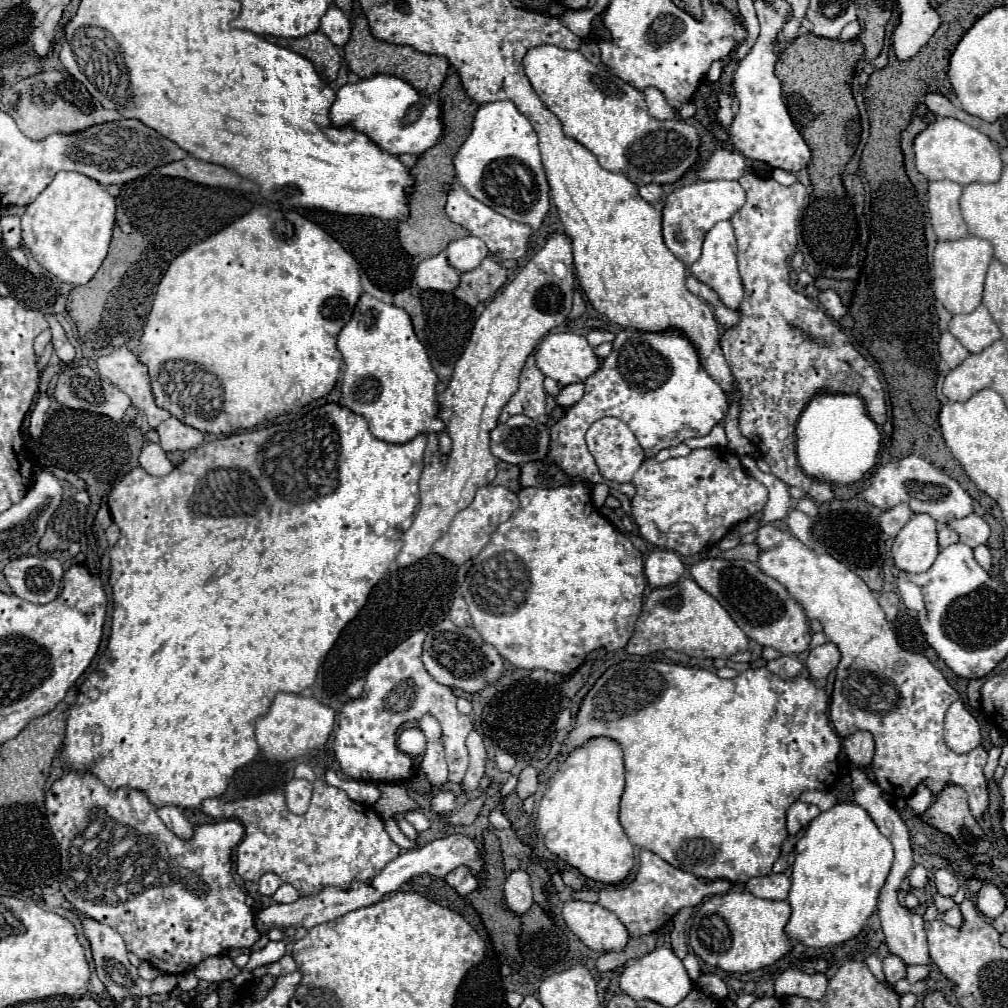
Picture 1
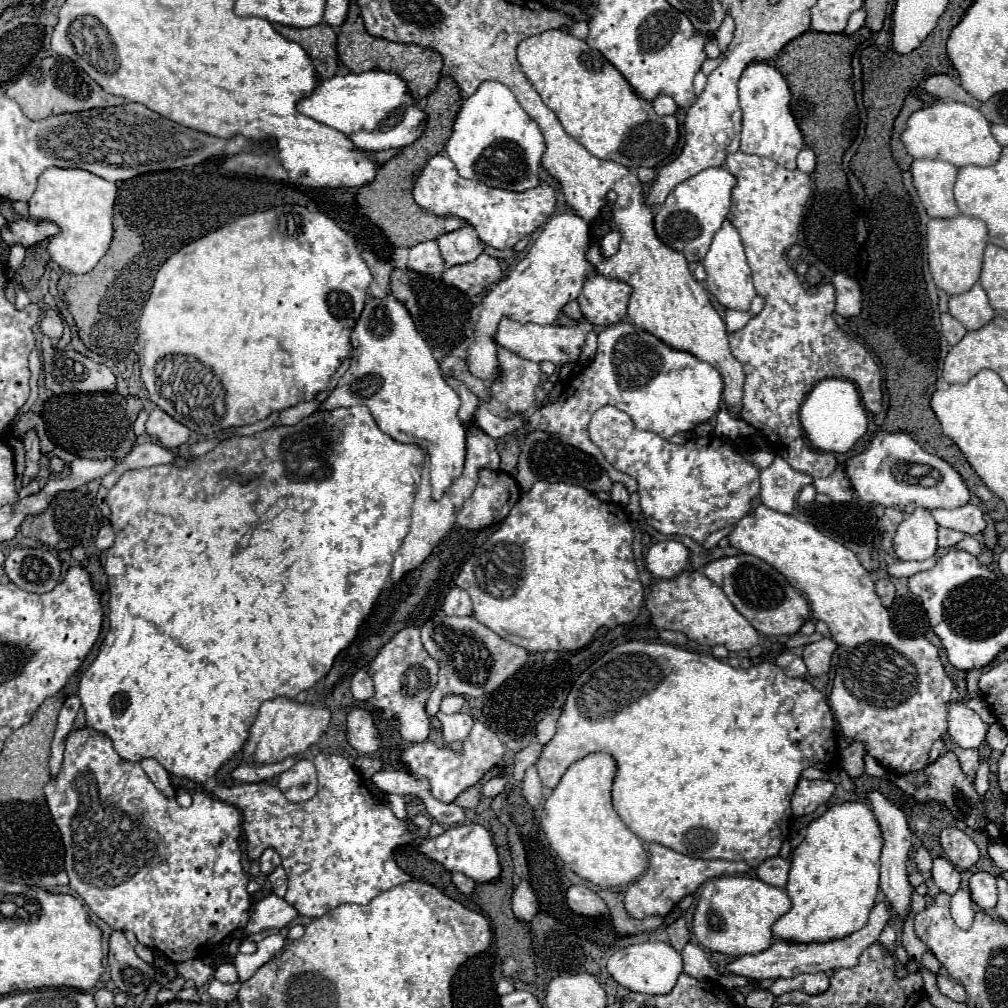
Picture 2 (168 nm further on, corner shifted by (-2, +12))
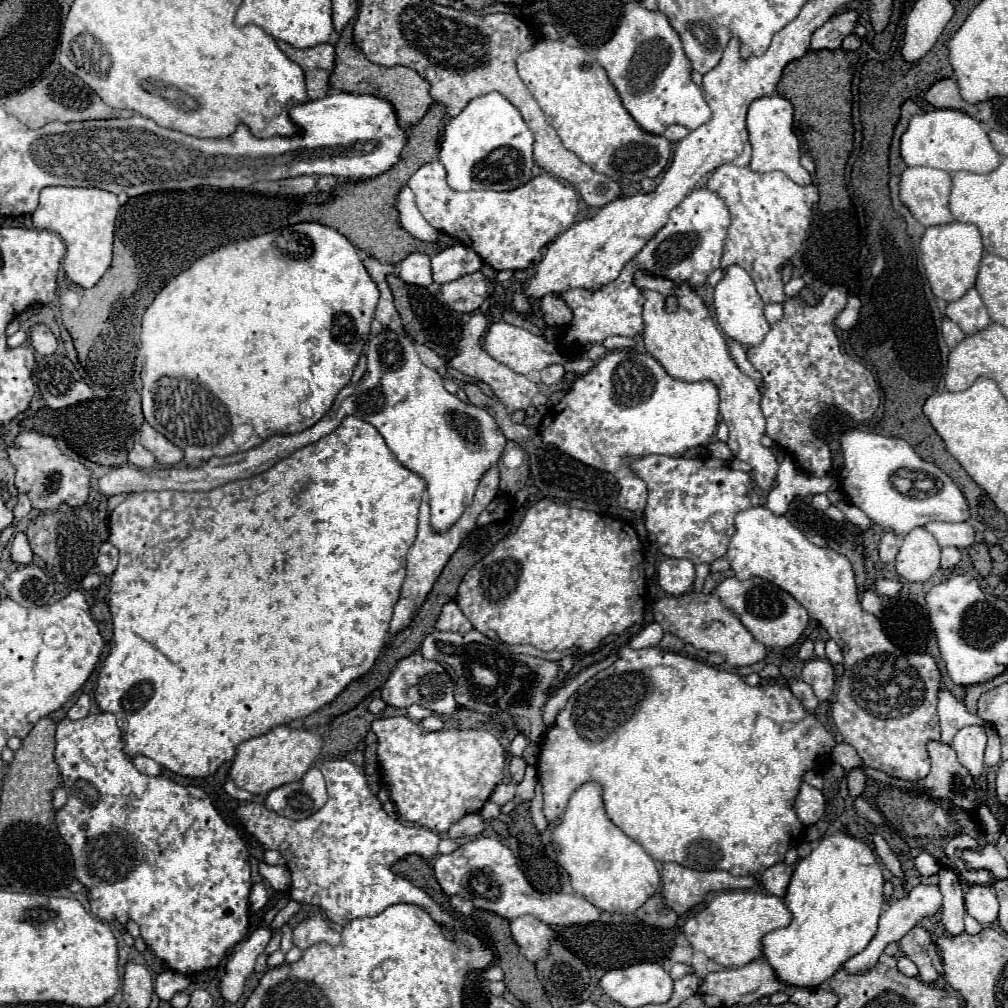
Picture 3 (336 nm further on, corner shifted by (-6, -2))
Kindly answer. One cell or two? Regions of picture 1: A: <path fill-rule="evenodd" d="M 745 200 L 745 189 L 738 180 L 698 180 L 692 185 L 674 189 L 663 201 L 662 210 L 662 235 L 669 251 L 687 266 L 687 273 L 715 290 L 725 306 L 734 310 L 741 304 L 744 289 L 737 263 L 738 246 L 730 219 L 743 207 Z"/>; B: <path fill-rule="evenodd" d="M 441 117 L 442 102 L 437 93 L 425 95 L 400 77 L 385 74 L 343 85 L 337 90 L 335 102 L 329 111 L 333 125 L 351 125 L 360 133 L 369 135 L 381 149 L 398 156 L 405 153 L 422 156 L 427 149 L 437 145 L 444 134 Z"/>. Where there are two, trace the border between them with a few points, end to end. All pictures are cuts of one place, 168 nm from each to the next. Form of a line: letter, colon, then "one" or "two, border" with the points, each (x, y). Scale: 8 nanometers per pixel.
A: two, border (729, 220), (719, 220), (704, 235), (699, 256), (687, 267)
B: one

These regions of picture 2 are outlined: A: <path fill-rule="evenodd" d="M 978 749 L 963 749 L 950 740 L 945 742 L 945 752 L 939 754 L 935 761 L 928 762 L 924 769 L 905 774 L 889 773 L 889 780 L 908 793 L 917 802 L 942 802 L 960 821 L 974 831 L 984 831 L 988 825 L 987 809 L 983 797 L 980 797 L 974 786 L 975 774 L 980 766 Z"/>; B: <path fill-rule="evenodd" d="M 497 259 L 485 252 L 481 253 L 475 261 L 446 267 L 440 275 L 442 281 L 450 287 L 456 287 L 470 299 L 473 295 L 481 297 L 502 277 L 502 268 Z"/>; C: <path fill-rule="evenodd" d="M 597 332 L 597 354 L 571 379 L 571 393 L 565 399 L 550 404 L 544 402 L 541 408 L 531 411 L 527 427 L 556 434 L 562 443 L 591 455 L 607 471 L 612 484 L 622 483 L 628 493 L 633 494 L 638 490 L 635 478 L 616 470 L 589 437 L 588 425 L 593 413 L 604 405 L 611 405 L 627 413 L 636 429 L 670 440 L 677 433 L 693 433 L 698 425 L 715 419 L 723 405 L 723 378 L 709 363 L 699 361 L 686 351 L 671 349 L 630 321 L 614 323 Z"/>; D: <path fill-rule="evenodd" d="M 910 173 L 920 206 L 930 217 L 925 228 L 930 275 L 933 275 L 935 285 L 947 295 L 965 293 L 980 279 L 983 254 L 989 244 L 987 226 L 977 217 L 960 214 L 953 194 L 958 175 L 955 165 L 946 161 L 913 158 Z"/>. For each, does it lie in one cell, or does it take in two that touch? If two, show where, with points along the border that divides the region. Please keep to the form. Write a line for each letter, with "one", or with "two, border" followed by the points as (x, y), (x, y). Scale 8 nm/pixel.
A: two, border (945, 751), (949, 749), (956, 756), (961, 769), (973, 780)
B: one
C: one
D: two, border (959, 214), (949, 217), (930, 218)

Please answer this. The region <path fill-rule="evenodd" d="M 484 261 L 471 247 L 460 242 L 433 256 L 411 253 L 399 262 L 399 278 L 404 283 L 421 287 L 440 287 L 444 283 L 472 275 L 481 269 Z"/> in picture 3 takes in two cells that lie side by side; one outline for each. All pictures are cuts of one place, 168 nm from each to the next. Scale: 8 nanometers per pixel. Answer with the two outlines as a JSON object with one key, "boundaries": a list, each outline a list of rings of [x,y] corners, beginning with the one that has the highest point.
{"boundaries":[[[[460,242],[430,256],[430,259],[433,282],[437,287],[460,279],[464,275],[476,273],[484,263],[476,251]]],[[[411,253],[399,262],[399,278],[404,283],[421,287],[433,287],[433,275],[430,256],[424,253]]]]}

